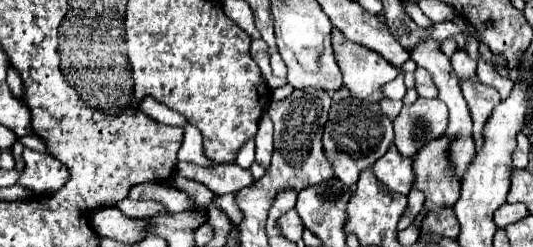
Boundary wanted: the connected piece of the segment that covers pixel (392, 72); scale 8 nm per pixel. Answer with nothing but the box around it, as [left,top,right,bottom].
[332,29,398,101]

